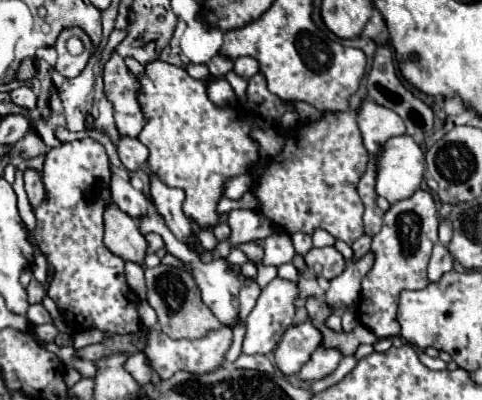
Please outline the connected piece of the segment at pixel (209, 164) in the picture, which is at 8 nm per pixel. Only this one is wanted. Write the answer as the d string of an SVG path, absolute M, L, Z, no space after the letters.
M159 59L145 65L139 83L139 105L147 119L139 133L139 141L149 149L149 171L157 173L169 187L185 191L183 213L187 219L195 221L199 227L215 227L221 217L217 213L217 203L223 197L227 179L249 173L259 161L259 143L251 137L253 127L277 127L283 113L295 111L295 107L267 91L263 73L249 79L245 101L223 107L217 107L207 95L211 79L193 79L183 67Z

